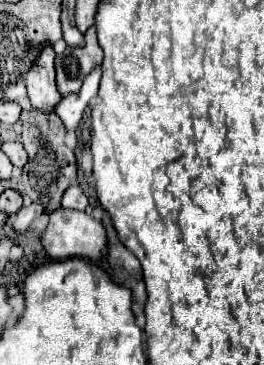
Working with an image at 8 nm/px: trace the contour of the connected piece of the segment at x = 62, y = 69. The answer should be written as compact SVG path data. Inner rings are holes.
M92 25L86 33L86 45L84 47L68 47L64 57L56 63L56 81L58 91L62 95L78 93L84 77L94 69L96 63L102 61L102 49L96 41L96 27Z

